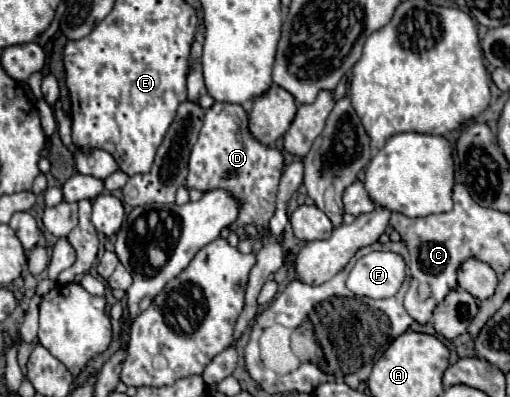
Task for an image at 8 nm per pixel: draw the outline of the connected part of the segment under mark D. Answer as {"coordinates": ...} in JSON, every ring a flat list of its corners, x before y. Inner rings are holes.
{"coordinates":[[216,102,206,110,202,130,190,152,186,188,196,188,200,192,226,190,238,202,238,218,228,226,230,232,238,234,240,240,248,238,246,226,264,226,264,236,268,236,268,222,276,210,276,194,280,176,284,170,284,154,274,144,260,144,248,128,248,114,240,104,220,104]]}

